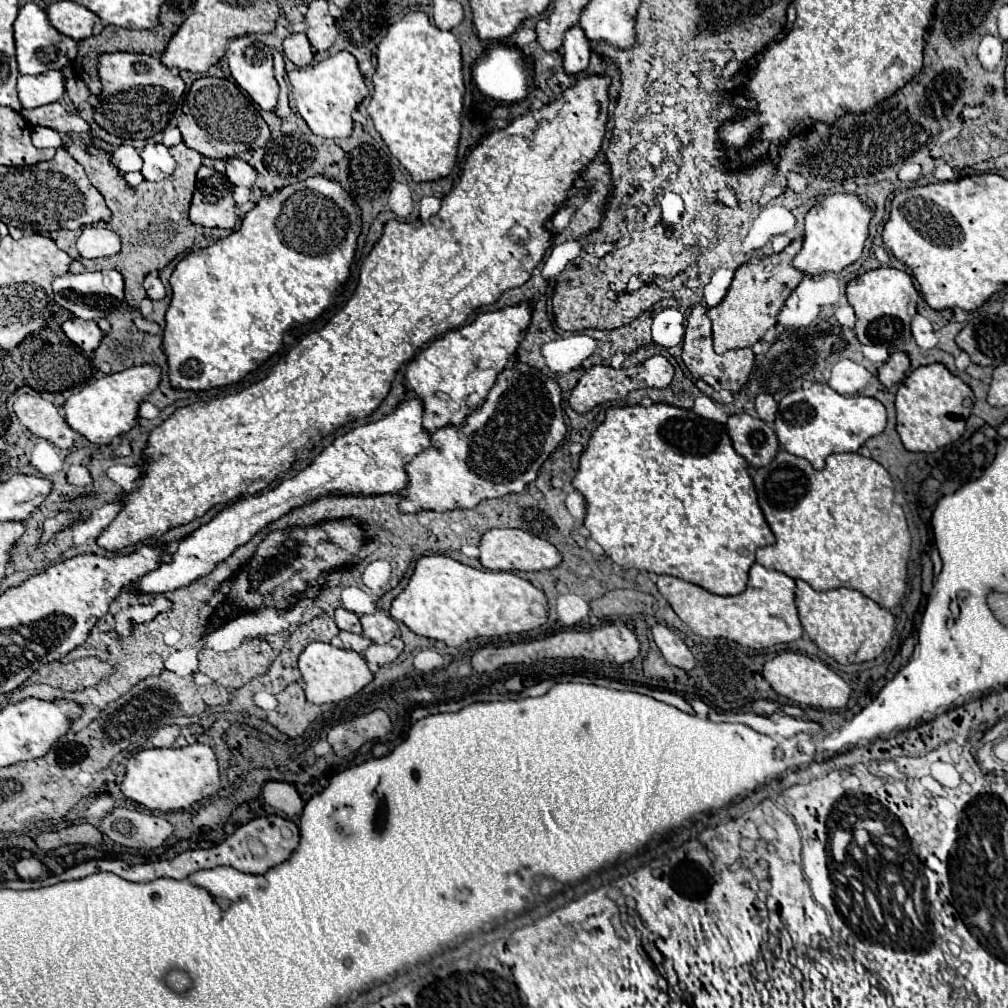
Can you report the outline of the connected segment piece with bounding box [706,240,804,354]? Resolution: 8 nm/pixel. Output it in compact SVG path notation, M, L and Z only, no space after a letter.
M794 240L780 254L764 256L760 260L750 260L736 270L724 300L718 306L708 308L706 312L706 316L710 316L712 322L714 352L722 354L732 348L750 348L758 340L762 340L764 334L776 324L782 304L804 278L804 272L792 266L792 260L798 254L800 246L802 240Z

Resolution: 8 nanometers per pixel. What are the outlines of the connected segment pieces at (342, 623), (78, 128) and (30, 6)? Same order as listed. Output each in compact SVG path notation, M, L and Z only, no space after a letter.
M336 608L334 610L334 622L340 630L346 630L346 632L354 632L354 634L360 634L362 632L362 626L360 626L360 618L354 614L354 612L348 612L346 608Z
M58 102L31 110L23 108L20 113L32 126L48 126L58 132L88 132L88 124L80 116L68 114Z
M28 2L26 6L20 8L18 18L14 22L14 40L16 40L16 62L20 74L44 74L48 70L60 70L64 66L70 66L78 52L76 42L60 34L48 22L48 16L34 2Z

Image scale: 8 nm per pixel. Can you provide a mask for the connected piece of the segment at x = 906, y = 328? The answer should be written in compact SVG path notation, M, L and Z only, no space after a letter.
M896 268L870 270L848 282L846 298L856 312L854 332L862 344L880 344L894 350L912 338L910 322L916 314L916 302L920 296L906 272Z

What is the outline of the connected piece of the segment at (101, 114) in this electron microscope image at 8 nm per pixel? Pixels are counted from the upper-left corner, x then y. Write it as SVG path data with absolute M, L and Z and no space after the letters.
M102 54L98 60L98 72L102 80L102 94L94 118L106 132L124 140L146 140L162 132L184 94L182 78L166 68L158 58L146 54Z

